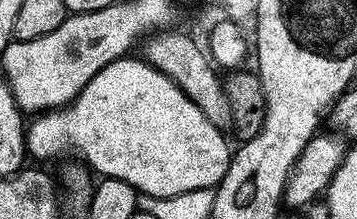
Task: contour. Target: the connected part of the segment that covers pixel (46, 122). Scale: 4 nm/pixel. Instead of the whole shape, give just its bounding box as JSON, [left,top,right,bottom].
[27,56,231,198]

